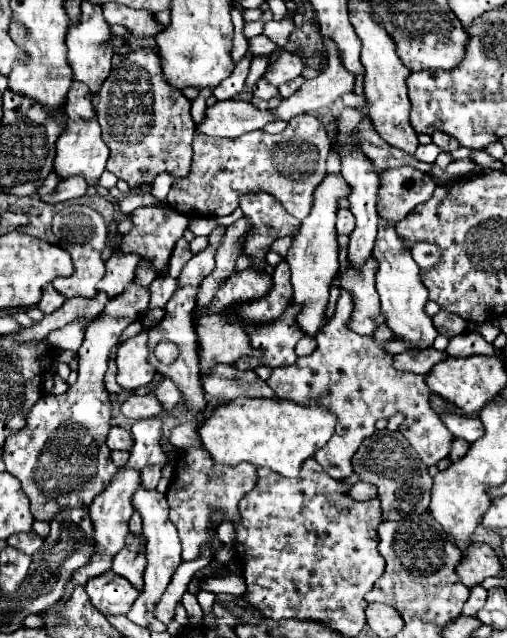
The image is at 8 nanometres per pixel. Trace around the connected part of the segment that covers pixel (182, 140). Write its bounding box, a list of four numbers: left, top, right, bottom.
[96,48,196,186]

